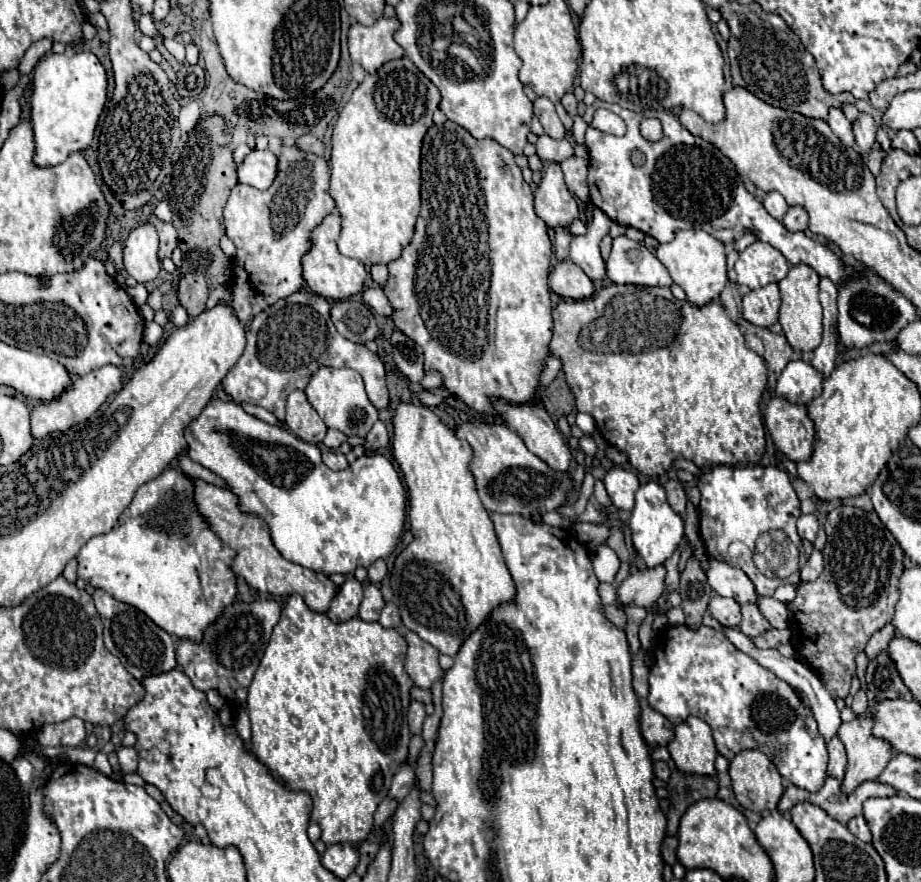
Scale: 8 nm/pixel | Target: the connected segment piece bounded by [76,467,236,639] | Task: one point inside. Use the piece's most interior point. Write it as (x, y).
(165, 561)

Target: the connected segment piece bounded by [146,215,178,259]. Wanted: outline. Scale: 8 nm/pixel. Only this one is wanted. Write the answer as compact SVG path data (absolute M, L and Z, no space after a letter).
M150 215L146 219L146 223L154 225L156 231L158 231L158 237L160 237L160 249L158 249L158 257L164 259L164 257L170 257L174 247L178 245L178 239L176 239L176 231L172 227L172 223L166 223L162 219L158 219L156 215Z

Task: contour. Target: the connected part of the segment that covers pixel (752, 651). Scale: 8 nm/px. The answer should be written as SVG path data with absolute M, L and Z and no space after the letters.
M720 625L722 627L722 631L724 631L724 635L734 643L734 647L738 647L742 653L746 653L746 655L750 655L752 659L756 659L762 667L766 667L766 669L770 669L772 673L776 673L782 681L786 681L788 685L792 685L798 693L802 693L802 697L804 697L804 701L808 703L808 707L812 709L812 713L814 713L814 717L816 717L816 721L818 721L818 729L820 729L820 733L822 733L822 737L826 739L826 741L830 741L834 735L836 735L836 731L838 731L838 727L840 727L840 711L838 711L838 707L836 707L836 701L834 701L834 697L830 695L830 691L826 689L826 685L802 663L802 661L798 661L798 659L786 659L786 657L782 657L776 649L758 649L754 643L752 643L752 639L748 637L748 635L744 635L738 627L724 627L724 625Z

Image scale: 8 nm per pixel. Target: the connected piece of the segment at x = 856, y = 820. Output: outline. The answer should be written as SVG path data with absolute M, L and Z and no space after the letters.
M862 815L852 817L852 819L848 821L848 829L850 829L858 839L862 839L862 841L866 841L866 843L870 843L870 841L872 841L870 829L868 829L868 825L866 825L866 821L864 821L864 817L862 817Z

